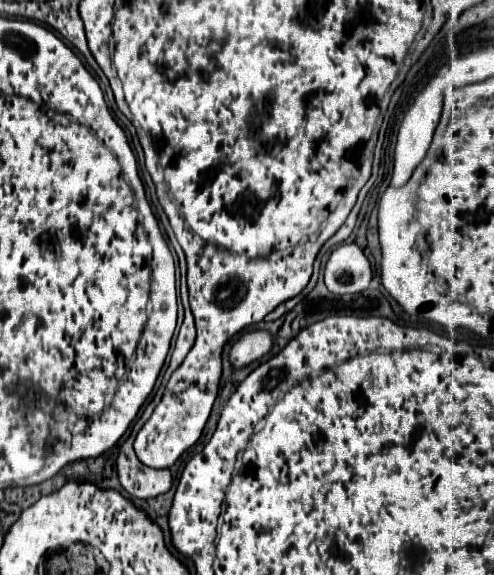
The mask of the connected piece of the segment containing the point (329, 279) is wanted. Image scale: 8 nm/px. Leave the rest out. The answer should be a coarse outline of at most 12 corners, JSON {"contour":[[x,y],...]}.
{"contour":[[355,242],[337,246],[325,264],[333,294],[369,288],[371,264]]}

